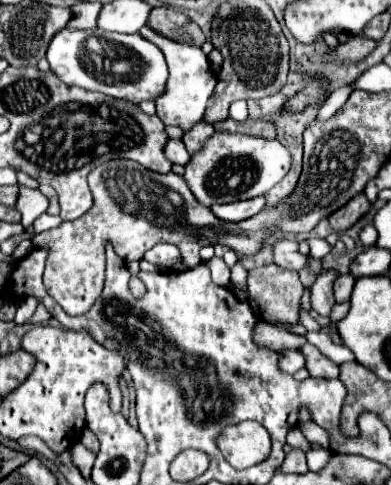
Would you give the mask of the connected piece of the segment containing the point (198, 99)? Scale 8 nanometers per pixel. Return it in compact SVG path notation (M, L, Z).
M142 27L140 35L146 37L148 41L156 43L162 49L162 53L166 55L168 69L170 69L166 91L162 97L156 99L156 115L164 121L164 125L174 125L174 127L180 127L182 131L190 129L192 125L196 125L202 119L202 113L206 109L206 101L212 97L214 87L216 87L216 75L210 69L206 55L202 53L200 47L170 41L170 39L154 33L148 27Z

